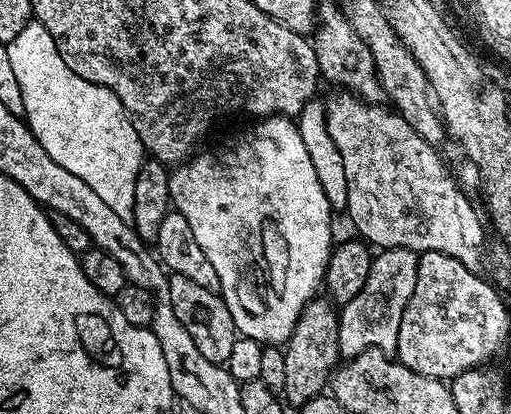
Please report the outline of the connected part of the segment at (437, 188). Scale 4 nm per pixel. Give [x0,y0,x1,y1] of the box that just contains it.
[325,90,488,275]

